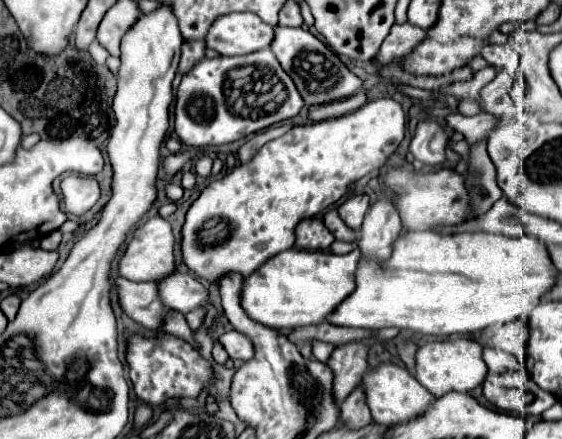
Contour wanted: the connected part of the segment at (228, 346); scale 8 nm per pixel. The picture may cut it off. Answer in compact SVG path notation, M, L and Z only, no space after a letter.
M228 331L220 337L220 343L224 345L224 349L228 351L228 355L232 359L240 359L240 361L248 361L254 355L254 347L250 345L250 339L244 333L238 331Z

